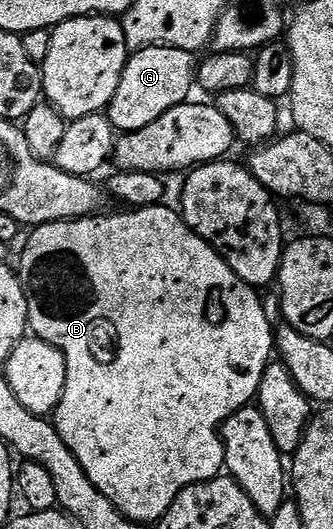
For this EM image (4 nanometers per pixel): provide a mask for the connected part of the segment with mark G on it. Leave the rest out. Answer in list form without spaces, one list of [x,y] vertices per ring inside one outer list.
[[[151,45],[145,49],[135,50],[129,56],[126,67],[122,71],[122,79],[118,83],[118,91],[114,91],[114,99],[109,103],[106,115],[110,123],[116,128],[117,134],[123,135],[142,131],[142,127],[150,127],[154,119],[162,119],[166,111],[185,104],[192,93],[192,85],[198,81],[198,57],[191,49],[175,49],[169,45]]]

